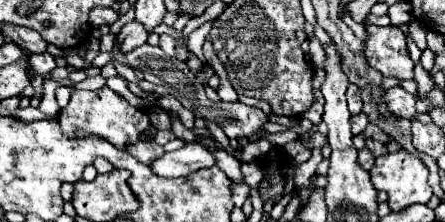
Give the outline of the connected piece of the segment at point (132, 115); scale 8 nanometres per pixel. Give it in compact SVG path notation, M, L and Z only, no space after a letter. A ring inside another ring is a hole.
M103 86L97 92L75 90L71 94L69 104L59 112L59 124L65 136L77 136L77 132L85 132L89 136L105 138L119 150L127 150L129 144L141 142L141 134L147 128L151 128L151 118L145 110L131 106L123 96L113 92L109 86Z

